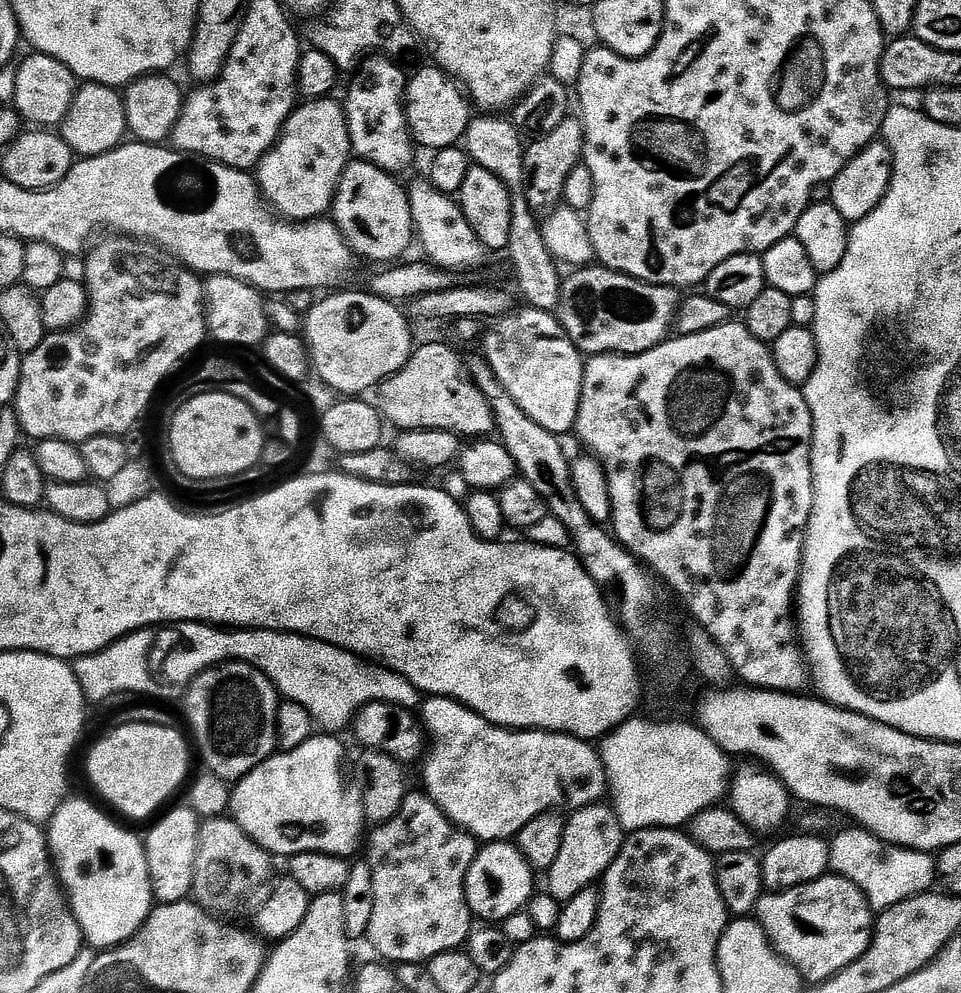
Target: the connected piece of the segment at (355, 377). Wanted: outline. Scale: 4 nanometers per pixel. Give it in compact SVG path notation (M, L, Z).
M337 291L328 294L306 313L308 336L317 375L321 376L336 392L356 398L375 389L408 365L414 351L412 328L400 313L401 305L367 292Z

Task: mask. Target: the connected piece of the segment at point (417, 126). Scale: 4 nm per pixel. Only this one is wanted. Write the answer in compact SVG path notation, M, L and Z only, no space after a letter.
M420 68L411 73L404 90L404 117L408 119L408 130L417 145L431 150L459 145L464 138L470 119L470 100L461 85L453 80L443 68Z

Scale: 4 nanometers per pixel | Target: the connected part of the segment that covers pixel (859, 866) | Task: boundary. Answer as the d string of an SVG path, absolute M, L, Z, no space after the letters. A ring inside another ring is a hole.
M848 826L845 832L840 832L830 840L830 868L835 875L846 878L862 890L862 894L868 899L868 906L873 913L884 912L890 906L898 906L898 902L906 902L915 896L923 896L925 892L933 891L937 883L938 873L936 871L937 857L930 852L919 852L909 848L899 848L893 844L887 844L874 834L870 834L865 828L859 826Z

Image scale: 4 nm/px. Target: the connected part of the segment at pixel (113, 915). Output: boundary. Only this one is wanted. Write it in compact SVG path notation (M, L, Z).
M65 799L60 809L46 825L48 846L54 871L76 913L76 920L84 931L84 939L96 950L111 950L125 944L148 921L154 907L152 879L144 853L144 840L115 824L103 807L95 808L88 800Z

